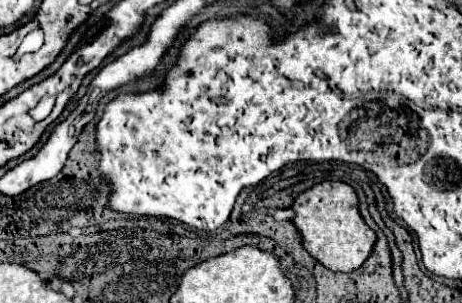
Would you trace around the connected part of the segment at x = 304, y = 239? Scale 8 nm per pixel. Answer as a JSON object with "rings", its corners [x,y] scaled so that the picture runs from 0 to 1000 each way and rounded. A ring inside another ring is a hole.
{"rings":[[[738,597],[686,604],[673,624],[647,637],[634,657],[630,690],[639,696],[639,716],[630,729],[643,749],[643,769],[652,782],[652,802],[660,815],[660,828],[682,861],[690,861],[703,888],[712,888],[712,894],[764,894],[764,888],[781,881],[786,861],[799,848],[803,815],[812,802],[812,769],[786,736],[786,723],[781,723],[781,710],[773,696],[773,644],[768,644],[768,630],[751,604],[738,604]]]}

